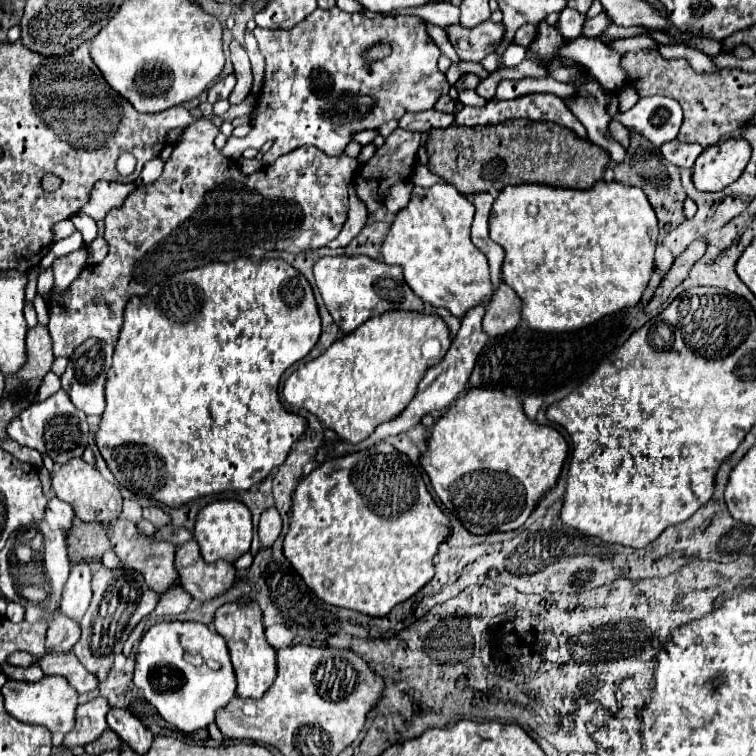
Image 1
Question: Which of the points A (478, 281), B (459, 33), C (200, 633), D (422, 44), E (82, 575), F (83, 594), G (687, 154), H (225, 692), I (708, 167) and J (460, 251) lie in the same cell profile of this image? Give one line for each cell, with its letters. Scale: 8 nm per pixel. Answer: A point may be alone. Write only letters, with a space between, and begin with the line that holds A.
A J
B
C H
D
E F
G
I

